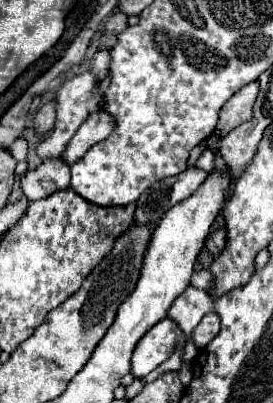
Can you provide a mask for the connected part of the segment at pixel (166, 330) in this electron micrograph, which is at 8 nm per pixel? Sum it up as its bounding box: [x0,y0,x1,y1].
[131,318,179,378]

